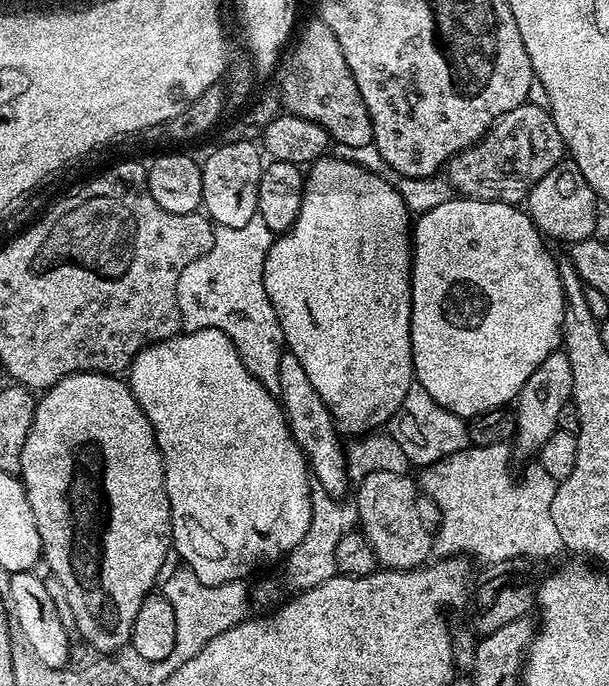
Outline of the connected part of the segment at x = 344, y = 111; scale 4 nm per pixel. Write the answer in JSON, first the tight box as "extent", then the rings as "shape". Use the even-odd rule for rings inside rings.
{"extent":[278,18,371,145],"shape":[[[312,18],[302,28],[299,29],[290,51],[279,61],[278,99],[283,111],[306,118],[310,122],[318,122],[318,126],[325,128],[337,145],[371,144],[370,114],[366,110],[366,102],[362,102],[362,94],[358,94],[358,82],[354,82],[354,74],[346,64],[342,46],[338,46],[338,38],[334,38],[334,30],[330,30],[330,26],[326,26],[326,22],[318,18]]]}

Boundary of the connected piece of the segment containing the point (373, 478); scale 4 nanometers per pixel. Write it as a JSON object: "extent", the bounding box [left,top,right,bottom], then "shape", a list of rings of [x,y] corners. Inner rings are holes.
{"extent":[356,471,434,572],"shape":[[[379,471],[361,481],[356,490],[358,524],[374,550],[377,565],[384,570],[408,572],[429,563],[434,552],[434,536],[416,509],[417,481],[408,474]]]}

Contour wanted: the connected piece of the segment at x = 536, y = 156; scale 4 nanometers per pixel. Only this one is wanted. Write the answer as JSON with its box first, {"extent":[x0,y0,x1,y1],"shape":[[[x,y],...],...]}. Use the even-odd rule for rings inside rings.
{"extent":[446,102,566,205],"shape":[[[527,102],[510,110],[500,117],[488,132],[475,144],[464,149],[459,156],[452,157],[446,165],[446,179],[461,197],[469,200],[489,200],[490,202],[506,202],[519,205],[527,201],[528,192],[556,164],[565,159],[566,149],[562,134],[558,134],[558,126],[547,108],[539,108]]]}

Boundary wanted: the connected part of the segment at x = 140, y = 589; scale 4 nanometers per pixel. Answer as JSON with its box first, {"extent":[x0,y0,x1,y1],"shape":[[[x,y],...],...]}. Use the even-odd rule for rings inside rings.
{"extent":[18,372,173,654],"shape":[[[75,372],[75,373],[74,373],[74,374],[70,374],[70,375],[69,375],[69,376],[67,376],[67,377],[66,377],[66,378],[62,378],[62,379],[61,379],[61,380],[60,380],[60,381],[59,381],[59,382],[57,382],[57,383],[56,383],[56,385],[54,385],[54,387],[53,387],[53,388],[50,388],[50,389],[47,389],[47,391],[45,391],[45,392],[44,392],[44,393],[43,393],[43,395],[41,395],[41,396],[40,396],[40,397],[39,397],[39,399],[37,399],[37,401],[36,401],[36,413],[35,413],[35,414],[34,414],[34,422],[33,422],[33,423],[32,423],[32,425],[31,425],[31,426],[30,426],[30,430],[29,430],[29,431],[28,431],[28,433],[27,433],[27,434],[26,434],[26,446],[22,446],[22,466],[21,466],[21,467],[20,467],[20,470],[19,470],[19,473],[18,473],[18,475],[19,475],[19,477],[20,477],[20,479],[21,479],[21,480],[23,480],[23,481],[24,481],[24,489],[25,489],[25,490],[26,490],[26,498],[30,498],[30,510],[34,510],[34,522],[38,522],[38,534],[39,534],[39,535],[40,535],[40,537],[41,537],[41,538],[42,538],[42,546],[43,546],[43,547],[44,547],[44,550],[43,550],[43,553],[42,553],[42,560],[43,560],[43,563],[44,563],[44,564],[45,564],[45,565],[46,565],[46,564],[47,564],[47,563],[48,563],[48,568],[49,568],[49,570],[50,570],[50,571],[52,571],[52,572],[53,572],[53,574],[54,574],[54,575],[56,575],[56,580],[57,580],[57,582],[58,582],[58,583],[60,583],[60,588],[61,588],[61,590],[62,590],[62,591],[64,591],[64,600],[65,600],[65,601],[64,601],[64,600],[63,600],[63,603],[64,603],[64,604],[65,604],[65,605],[66,605],[66,608],[67,608],[67,604],[66,604],[66,603],[68,603],[68,608],[69,608],[69,610],[70,610],[70,611],[72,611],[72,620],[73,620],[73,621],[72,621],[72,620],[71,620],[71,623],[72,623],[72,624],[73,624],[73,625],[74,625],[74,628],[75,628],[75,624],[74,624],[74,623],[76,623],[76,628],[77,628],[77,630],[78,630],[78,631],[80,631],[80,636],[81,636],[81,638],[82,638],[82,639],[84,639],[84,640],[85,640],[85,642],[86,642],[86,643],[88,643],[88,644],[89,644],[89,646],[90,646],[90,647],[92,647],[92,648],[97,648],[97,650],[98,650],[98,651],[100,651],[100,652],[104,652],[104,653],[100,653],[100,654],[116,654],[116,651],[118,651],[118,650],[119,650],[119,648],[120,648],[120,647],[122,647],[122,646],[123,646],[123,644],[124,644],[124,647],[125,647],[125,645],[127,645],[127,644],[128,644],[128,643],[129,643],[129,641],[131,641],[131,639],[132,639],[132,631],[133,631],[133,630],[134,630],[134,618],[138,618],[138,609],[140,609],[140,607],[142,607],[142,602],[143,602],[143,601],[144,601],[144,599],[146,599],[146,598],[147,598],[147,596],[149,596],[149,594],[150,594],[150,593],[151,593],[151,592],[152,592],[152,591],[153,591],[153,589],[155,589],[155,588],[156,588],[156,587],[157,587],[157,584],[156,584],[156,582],[155,582],[155,579],[156,579],[156,577],[157,577],[157,575],[158,575],[158,570],[159,570],[159,569],[161,569],[161,565],[162,565],[162,560],[163,560],[163,559],[164,559],[164,558],[165,558],[165,557],[166,557],[166,554],[167,554],[167,552],[168,552],[168,550],[169,550],[169,549],[171,549],[171,548],[172,548],[172,547],[173,547],[173,542],[172,542],[172,515],[171,515],[171,514],[170,514],[170,498],[166,498],[166,482],[165,482],[165,481],[164,481],[164,459],[163,459],[163,458],[162,458],[162,454],[161,454],[161,453],[160,453],[160,447],[159,447],[159,446],[158,446],[158,442],[157,442],[157,441],[156,441],[156,435],[155,435],[155,434],[154,434],[154,430],[153,430],[153,429],[152,429],[152,427],[151,427],[151,426],[150,426],[150,422],[149,422],[149,421],[148,421],[148,419],[147,419],[147,418],[146,418],[146,414],[145,414],[145,413],[144,413],[144,411],[143,411],[143,410],[142,410],[142,406],[138,406],[138,402],[137,402],[137,401],[136,401],[136,399],[135,399],[135,398],[134,398],[134,394],[133,394],[133,393],[132,393],[132,387],[130,387],[130,385],[129,385],[129,384],[128,384],[128,381],[127,381],[127,379],[124,379],[124,378],[121,378],[121,377],[120,377],[120,376],[119,376],[119,375],[116,375],[116,374],[109,374],[109,373],[106,373],[106,372]]]}

